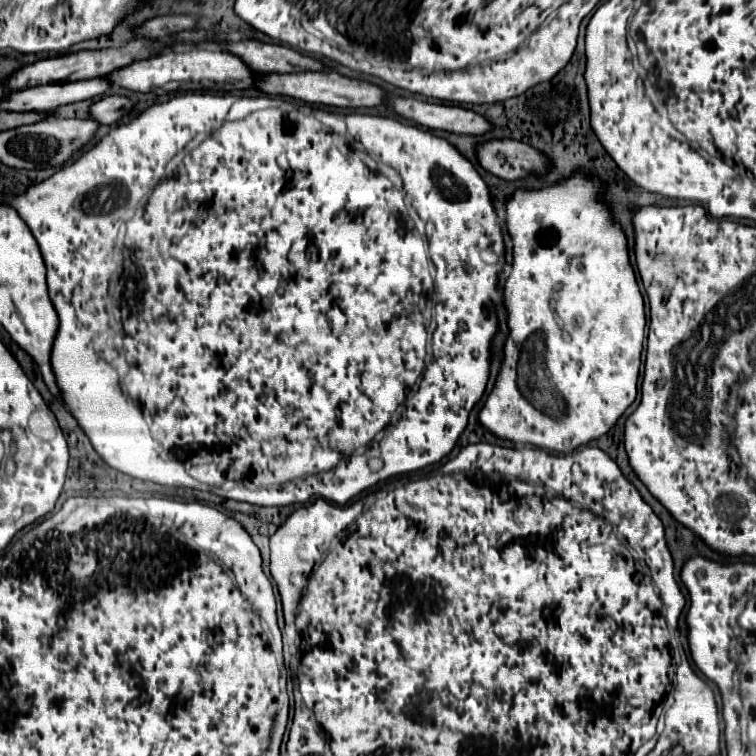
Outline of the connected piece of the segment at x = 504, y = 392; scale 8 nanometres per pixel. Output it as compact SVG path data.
M577 173L555 187L543 187L539 191L515 191L515 195L507 203L507 231L513 239L513 265L511 265L511 275L505 283L505 305L509 311L509 321L507 321L509 337L505 341L505 361L501 373L479 413L479 421L497 437L513 441L517 445L533 445L555 453L573 452L585 443L605 435L625 413L625 409L635 401L637 395L637 377L641 365L639 357L645 339L645 303L629 263L627 239L621 227L611 221L607 207L597 201L599 187L601 185L597 179L587 179Z

